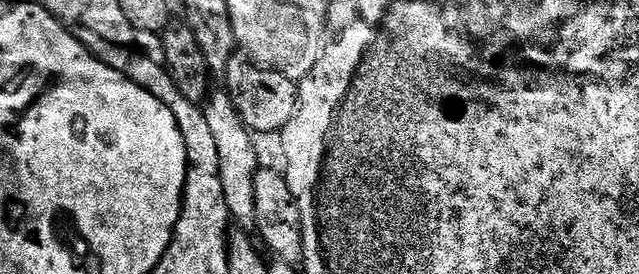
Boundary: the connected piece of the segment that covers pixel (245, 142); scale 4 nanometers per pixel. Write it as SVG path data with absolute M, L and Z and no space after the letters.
M213 90L210 102L203 108L206 122L214 133L214 142L218 144L218 165L220 166L220 180L222 181L222 193L226 193L226 205L231 222L240 229L255 228L255 175L258 170L256 163L252 132L245 127L242 117L232 104L232 98L227 90Z

